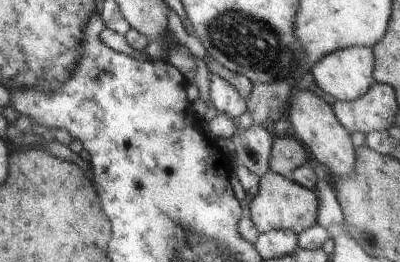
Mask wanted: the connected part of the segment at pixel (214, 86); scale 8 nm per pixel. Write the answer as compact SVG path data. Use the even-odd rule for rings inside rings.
M210 73L210 98L216 109L230 116L233 120L247 110L245 100L238 91L218 74Z

